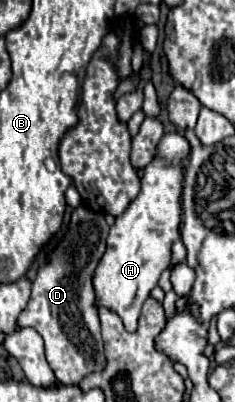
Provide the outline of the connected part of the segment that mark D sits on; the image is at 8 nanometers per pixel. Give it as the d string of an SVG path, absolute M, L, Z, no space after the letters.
M84 206L76 208L58 250L52 252L48 266L38 270L38 276L32 284L30 302L16 322L18 330L34 328L44 338L46 360L58 382L64 386L78 386L86 374L100 372L106 366L98 308L94 306L92 288L92 274L106 250L106 238L108 224L104 216Z

